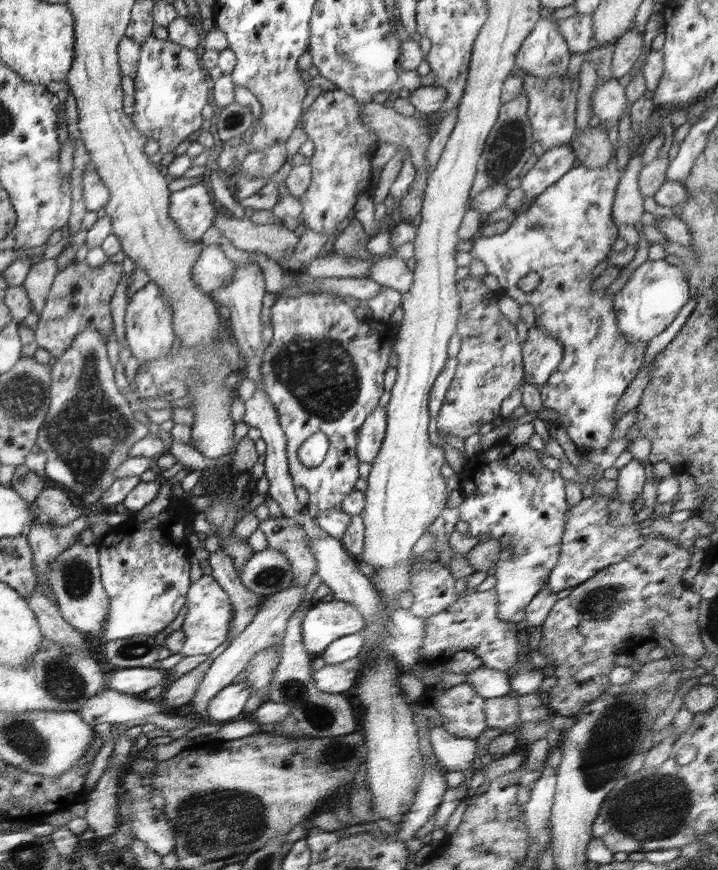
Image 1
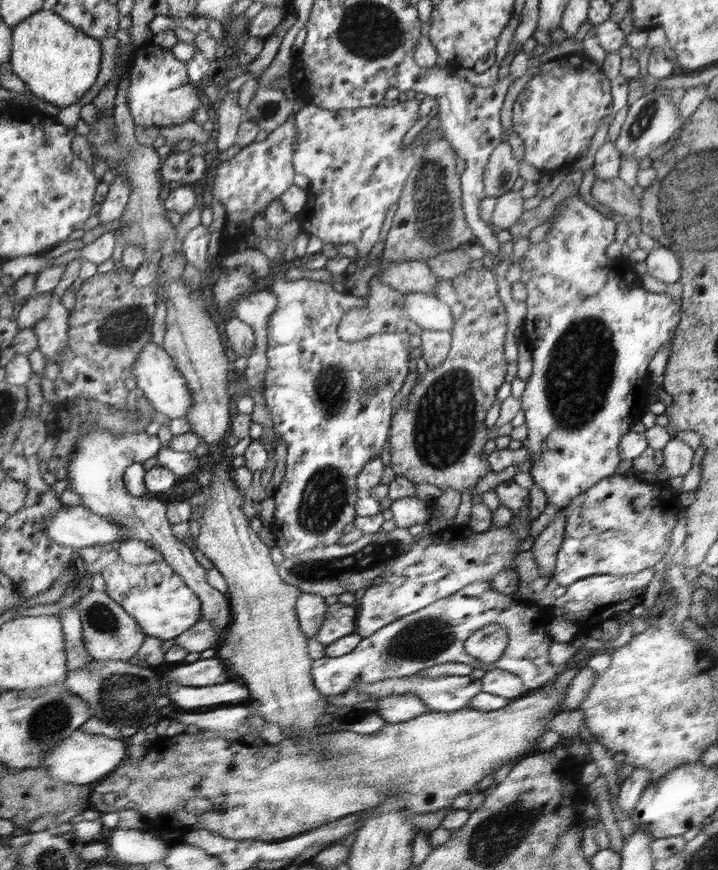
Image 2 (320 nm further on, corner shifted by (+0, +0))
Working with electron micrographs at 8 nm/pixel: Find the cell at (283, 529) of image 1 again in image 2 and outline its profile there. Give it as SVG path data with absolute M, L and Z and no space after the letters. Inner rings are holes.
M302 593L296 605L297 620L300 623L302 632L309 639L314 639L322 623L324 623L324 613L326 613L325 598L320 596Z

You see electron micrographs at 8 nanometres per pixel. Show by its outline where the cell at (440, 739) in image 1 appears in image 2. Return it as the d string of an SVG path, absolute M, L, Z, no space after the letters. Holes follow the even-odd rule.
M416 694L391 695L385 698L372 699L376 704L378 714L381 714L390 724L408 722L421 714L426 713L428 708Z

